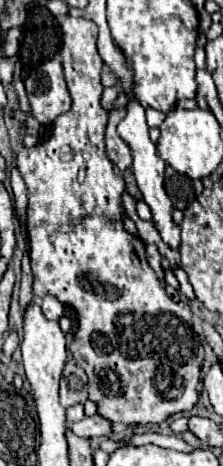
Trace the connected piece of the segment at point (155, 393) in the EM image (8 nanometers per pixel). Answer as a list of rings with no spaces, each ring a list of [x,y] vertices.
[[[85,17],[65,19],[61,31],[61,57],[73,105],[69,113],[55,119],[49,141],[17,153],[17,169],[29,191],[27,233],[33,293],[35,297],[53,295],[79,313],[79,329],[69,351],[89,377],[89,399],[97,405],[97,413],[111,423],[163,423],[167,417],[197,405],[203,353],[195,351],[189,305],[183,301],[175,303],[167,297],[165,285],[161,285],[143,257],[143,243],[139,241],[137,249],[137,237],[123,229],[121,195],[125,183],[113,173],[113,163],[105,155],[107,111],[101,107],[103,59],[97,53],[97,25]]]

